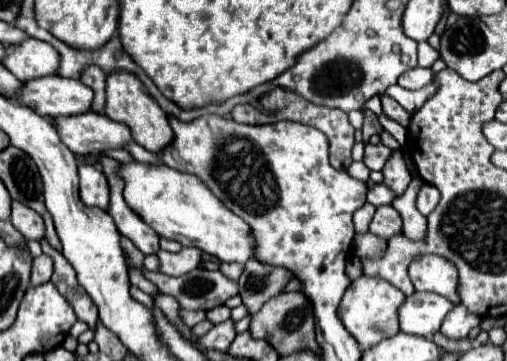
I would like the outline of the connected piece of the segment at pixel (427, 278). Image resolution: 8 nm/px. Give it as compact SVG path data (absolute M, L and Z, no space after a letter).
M421 254L413 258L409 264L409 278L419 292L425 290L441 294L453 304L461 302L457 298L457 268L441 256Z

